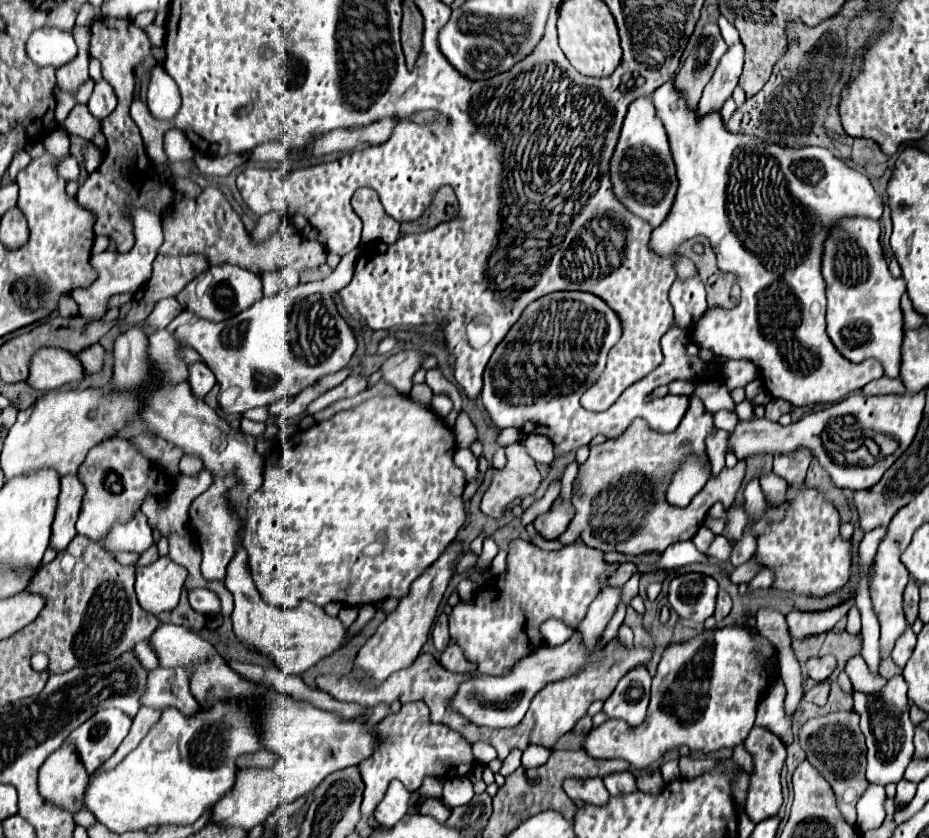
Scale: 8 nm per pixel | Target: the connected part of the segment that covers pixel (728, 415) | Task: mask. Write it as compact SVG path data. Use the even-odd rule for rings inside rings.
M720 410L720 412L714 414L714 424L716 424L716 428L720 428L720 430L732 432L738 422L740 422L740 420L738 420L738 414L736 414L734 410Z

